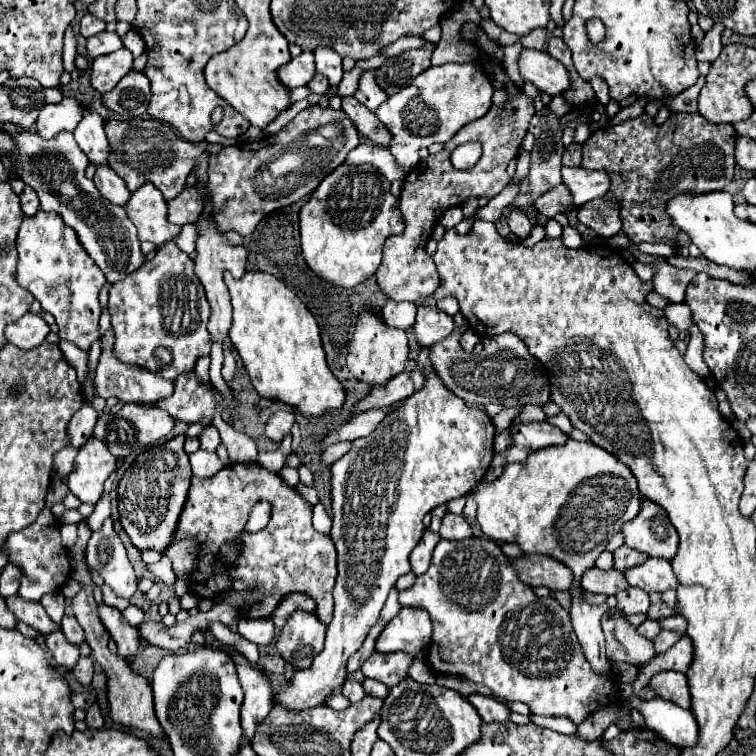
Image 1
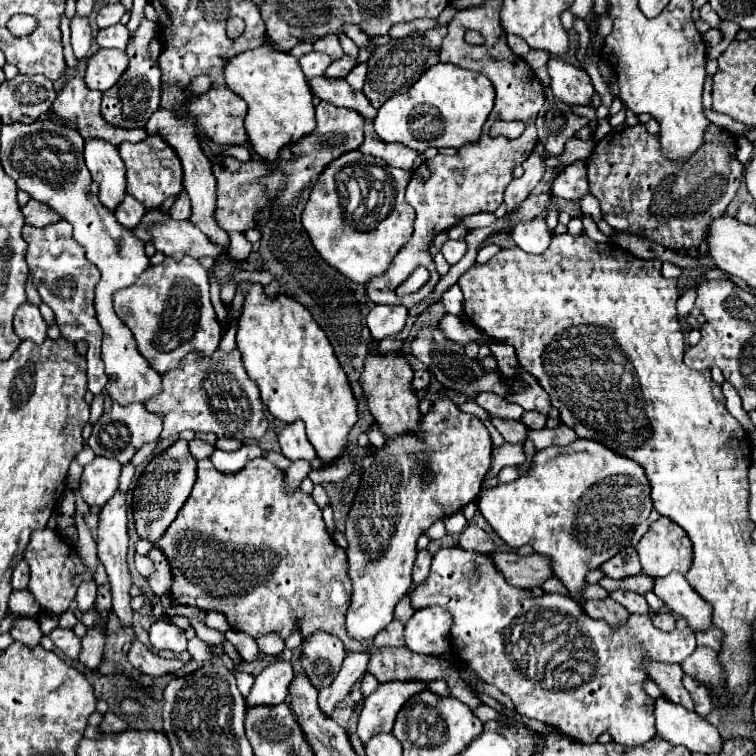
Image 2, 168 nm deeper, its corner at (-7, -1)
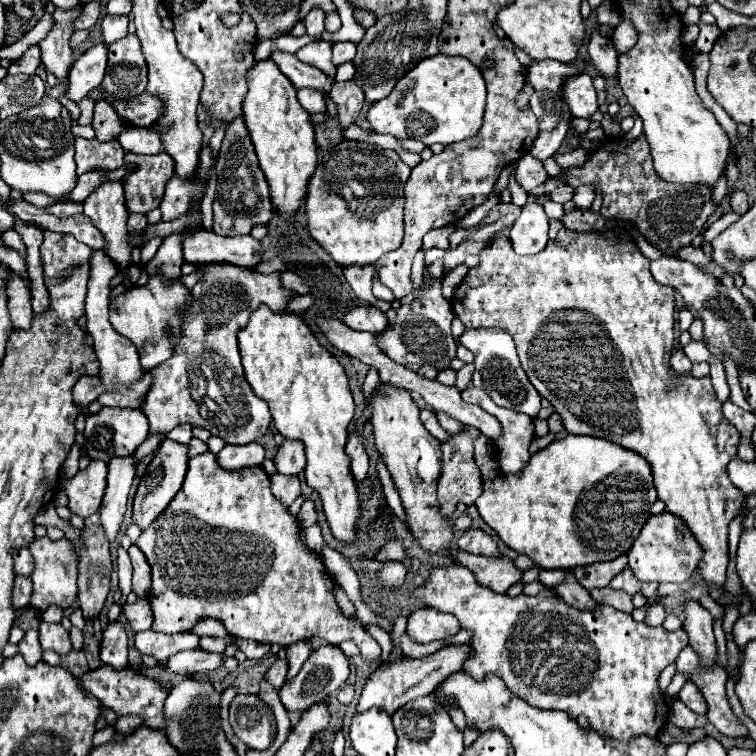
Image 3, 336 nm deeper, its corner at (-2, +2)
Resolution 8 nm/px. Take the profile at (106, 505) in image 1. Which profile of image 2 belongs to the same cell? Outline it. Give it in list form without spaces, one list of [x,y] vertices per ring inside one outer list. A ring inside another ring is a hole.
[[[126,464],[122,466],[118,487],[118,490],[120,492],[125,492],[129,488],[132,479],[134,477],[134,474],[135,474],[135,467],[133,465]]]

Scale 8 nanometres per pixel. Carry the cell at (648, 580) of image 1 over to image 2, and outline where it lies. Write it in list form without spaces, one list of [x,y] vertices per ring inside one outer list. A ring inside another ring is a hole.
[[[672,573],[660,579],[654,579],[652,589],[676,615],[682,615],[688,619],[688,625],[692,629],[708,629],[712,627],[710,615],[712,607],[690,587],[690,583],[680,573]]]

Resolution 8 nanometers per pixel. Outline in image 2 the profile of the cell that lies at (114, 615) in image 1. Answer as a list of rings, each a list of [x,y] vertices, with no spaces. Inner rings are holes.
[[[132,641],[132,647],[128,651],[128,661],[134,669],[138,669],[144,675],[158,677],[164,673],[176,673],[184,667],[184,661],[168,661],[162,659],[160,655],[154,655],[144,643]]]

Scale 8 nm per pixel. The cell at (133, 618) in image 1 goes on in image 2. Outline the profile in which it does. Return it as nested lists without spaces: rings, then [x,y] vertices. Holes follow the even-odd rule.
[[[94,580],[83,582],[76,593],[75,602],[81,613],[88,611],[97,597],[97,584]]]

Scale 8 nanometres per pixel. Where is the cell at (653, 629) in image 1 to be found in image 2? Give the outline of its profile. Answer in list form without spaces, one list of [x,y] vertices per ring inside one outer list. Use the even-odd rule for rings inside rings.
[[[668,611],[656,613],[656,615],[652,617],[652,623],[654,623],[660,631],[672,631],[672,629],[676,627],[676,619],[674,619],[674,615],[668,613]]]

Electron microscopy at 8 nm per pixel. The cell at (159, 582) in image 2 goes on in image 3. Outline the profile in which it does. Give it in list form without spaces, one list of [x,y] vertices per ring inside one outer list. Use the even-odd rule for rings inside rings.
[[[135,544],[129,546],[127,554],[129,554],[131,564],[133,564],[133,592],[139,598],[145,598],[151,590],[151,568],[149,568],[143,552]]]

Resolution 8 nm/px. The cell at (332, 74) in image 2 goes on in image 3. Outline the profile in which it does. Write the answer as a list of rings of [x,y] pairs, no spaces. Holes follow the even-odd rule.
[[[337,42],[333,44],[333,64],[339,66],[355,58],[355,44],[353,42]]]

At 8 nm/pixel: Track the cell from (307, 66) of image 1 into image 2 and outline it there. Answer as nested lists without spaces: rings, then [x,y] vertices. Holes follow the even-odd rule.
[[[316,51],[300,57],[300,65],[302,65],[302,71],[304,71],[304,75],[306,75],[308,81],[314,79],[314,77],[322,77],[324,71],[326,71],[326,67],[328,67],[330,63],[332,63],[332,61],[328,59],[328,55],[316,53]]]

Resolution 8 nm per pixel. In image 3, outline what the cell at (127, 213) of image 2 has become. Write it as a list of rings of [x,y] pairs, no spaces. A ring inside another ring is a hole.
[[[129,214],[127,228],[131,228],[131,232],[135,232],[135,236],[139,236],[139,232],[143,232],[143,228],[147,228],[147,218],[143,214]]]

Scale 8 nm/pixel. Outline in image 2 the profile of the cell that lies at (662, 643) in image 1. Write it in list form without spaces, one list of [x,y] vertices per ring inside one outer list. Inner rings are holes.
[[[460,547],[452,549],[440,549],[432,557],[432,569],[424,583],[420,583],[412,593],[412,607],[428,607],[428,605],[440,605],[446,609],[452,619],[452,631],[450,631],[450,643],[454,649],[456,659],[462,665],[468,665],[472,673],[476,673],[482,681],[498,687],[504,695],[508,695],[514,703],[514,709],[528,717],[538,719],[550,725],[556,725],[566,733],[568,737],[580,741],[580,743],[594,743],[600,733],[608,731],[616,743],[634,747],[642,745],[648,739],[656,735],[654,729],[654,699],[650,699],[642,691],[642,683],[646,679],[644,673],[644,657],[652,657],[662,663],[682,663],[694,649],[694,631],[670,631],[664,633],[656,629],[650,621],[650,615],[630,615],[628,625],[620,629],[610,629],[606,623],[590,619],[584,615],[584,609],[574,603],[566,595],[544,595],[542,599],[536,599],[530,591],[518,589],[506,583],[502,571],[492,561],[492,555],[482,555],[478,551],[466,551]],[[550,613],[550,623],[556,625],[562,619],[570,621],[570,631],[566,631],[566,659],[552,663],[546,655],[544,661],[538,661],[536,651],[530,645],[530,629],[538,615]]]

